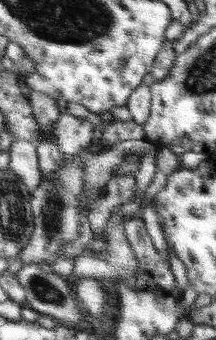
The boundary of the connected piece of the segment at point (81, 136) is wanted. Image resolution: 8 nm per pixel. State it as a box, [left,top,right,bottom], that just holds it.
[51,114,95,155]

